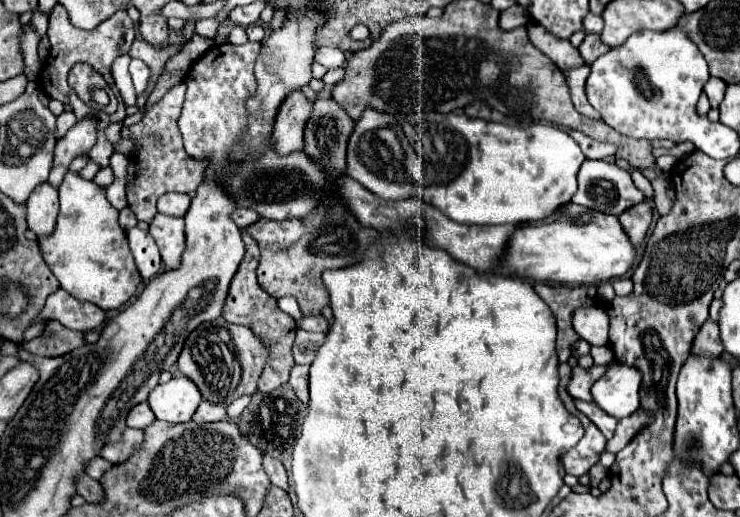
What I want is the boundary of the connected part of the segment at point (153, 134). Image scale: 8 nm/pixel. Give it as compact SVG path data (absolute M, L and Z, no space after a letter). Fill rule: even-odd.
M180 83L172 87L152 109L146 111L142 121L138 123L138 133L128 127L124 137L134 135L134 139L142 145L142 151L136 155L134 161L128 165L128 183L126 183L126 197L128 207L136 213L140 221L152 221L156 215L156 201L168 191L190 193L196 191L204 179L204 165L194 161L182 147L182 137L176 129L176 121L180 115L180 103L184 101L186 85Z

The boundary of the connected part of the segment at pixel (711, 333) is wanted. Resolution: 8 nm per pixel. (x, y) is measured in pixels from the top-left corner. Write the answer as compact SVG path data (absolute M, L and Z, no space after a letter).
M708 317L708 321L700 327L700 331L694 339L692 351L698 353L698 355L704 355L704 357L718 357L722 353L722 349L724 347L722 347L722 341L720 341L718 323Z

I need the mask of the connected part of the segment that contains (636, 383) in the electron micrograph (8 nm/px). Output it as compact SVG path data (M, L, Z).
M610 363L604 377L592 385L592 399L608 415L622 419L640 407L640 383L642 375L638 369Z

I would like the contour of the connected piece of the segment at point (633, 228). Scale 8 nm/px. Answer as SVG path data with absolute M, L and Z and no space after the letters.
M644 201L642 205L634 205L632 209L624 211L620 217L618 217L624 233L628 233L628 239L634 243L634 245L640 245L646 237L646 231L650 227L650 221L652 221L652 209L650 205Z

